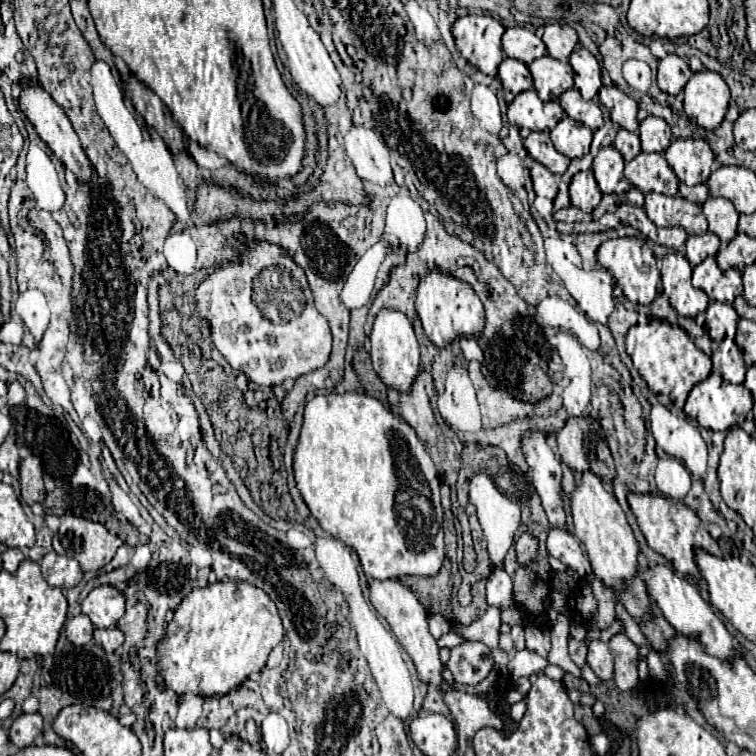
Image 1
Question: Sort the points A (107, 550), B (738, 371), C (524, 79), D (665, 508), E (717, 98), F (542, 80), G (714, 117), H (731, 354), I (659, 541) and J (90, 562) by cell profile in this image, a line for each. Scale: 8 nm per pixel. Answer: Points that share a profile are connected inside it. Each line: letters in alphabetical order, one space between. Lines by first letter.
A J
B H
C
D I
E G
F

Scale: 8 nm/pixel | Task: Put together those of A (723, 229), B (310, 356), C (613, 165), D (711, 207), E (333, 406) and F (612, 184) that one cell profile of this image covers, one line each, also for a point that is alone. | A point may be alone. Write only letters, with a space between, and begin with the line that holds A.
A D
B
C F
E

